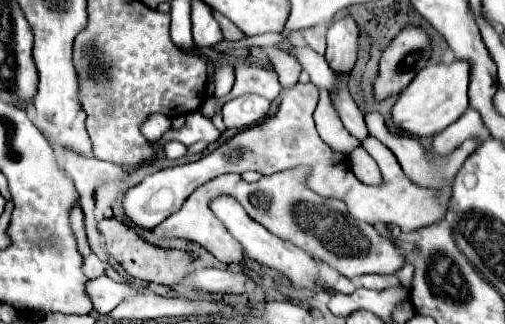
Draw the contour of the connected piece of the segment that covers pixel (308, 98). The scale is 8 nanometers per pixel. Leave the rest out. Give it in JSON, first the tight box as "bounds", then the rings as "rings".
{"bounds":[124,84,442,232],"rings":[[[294,84],[292,88],[284,88],[280,94],[282,102],[278,106],[278,112],[260,124],[246,128],[238,132],[234,138],[224,142],[220,148],[216,148],[212,154],[184,164],[160,170],[152,176],[146,176],[138,186],[130,188],[124,194],[124,214],[132,224],[154,228],[162,220],[166,220],[170,214],[178,212],[184,204],[184,200],[202,184],[214,180],[216,176],[236,172],[242,174],[246,170],[254,170],[260,174],[276,174],[288,168],[296,166],[310,166],[312,174],[308,180],[308,186],[318,192],[324,198],[336,198],[342,200],[348,206],[348,212],[366,224],[398,224],[402,232],[414,232],[424,226],[438,224],[442,220],[436,220],[436,208],[434,208],[434,194],[436,190],[426,190],[416,186],[406,174],[404,174],[396,156],[390,148],[386,148],[380,140],[368,136],[362,142],[362,148],[378,162],[383,177],[382,186],[366,186],[362,184],[350,170],[350,160],[330,150],[326,142],[316,132],[312,114],[318,104],[318,88],[308,84]]]}

